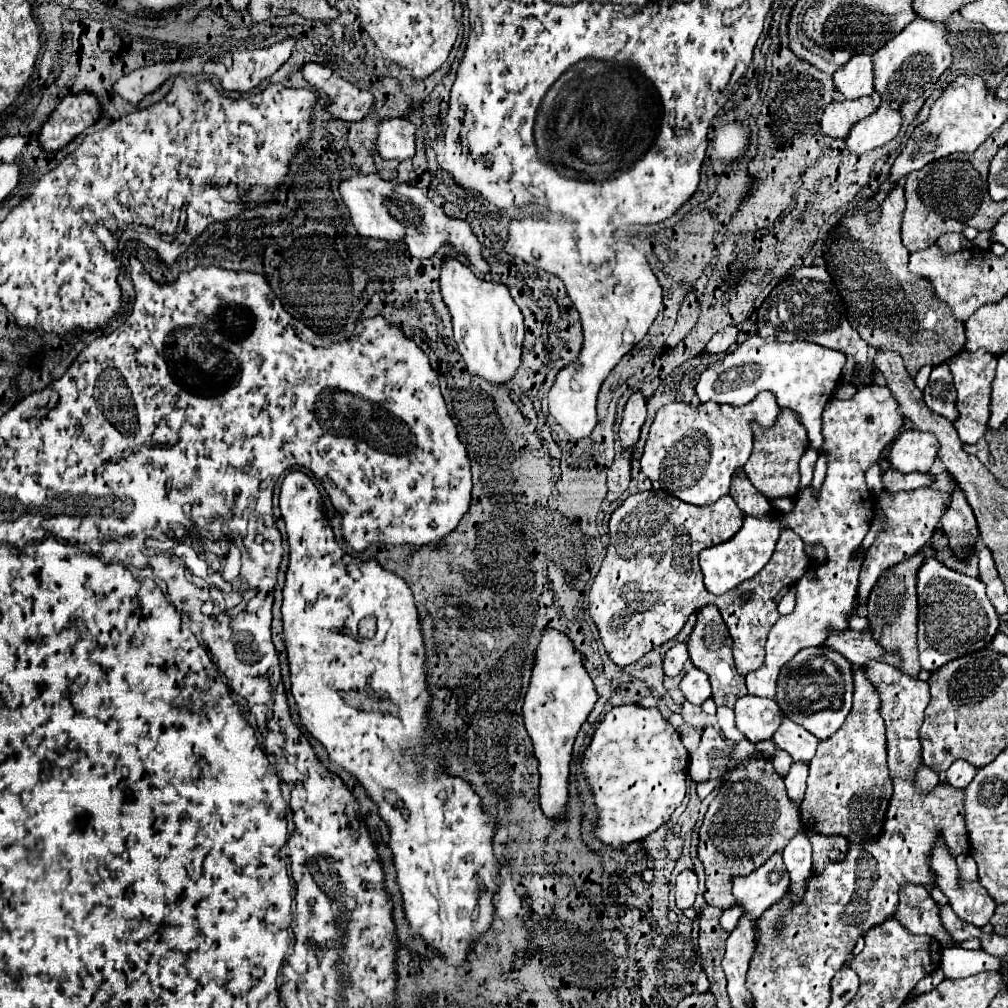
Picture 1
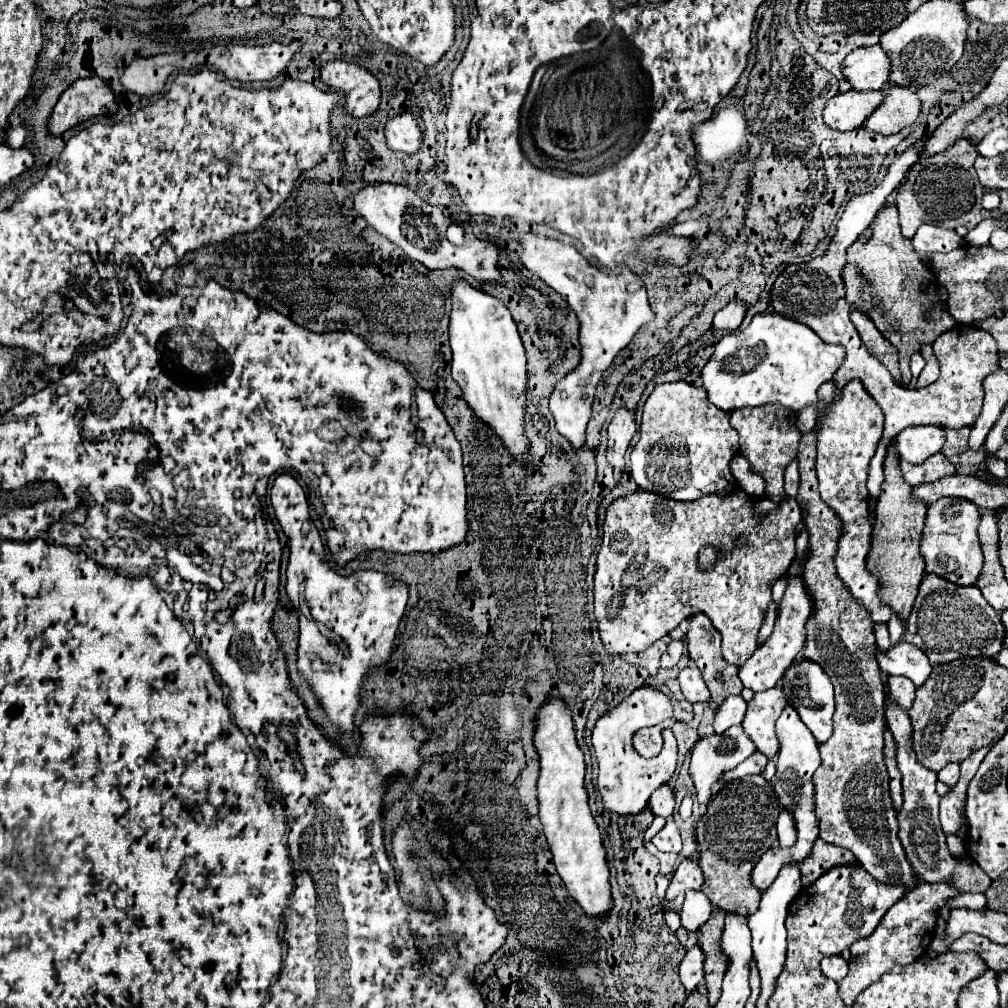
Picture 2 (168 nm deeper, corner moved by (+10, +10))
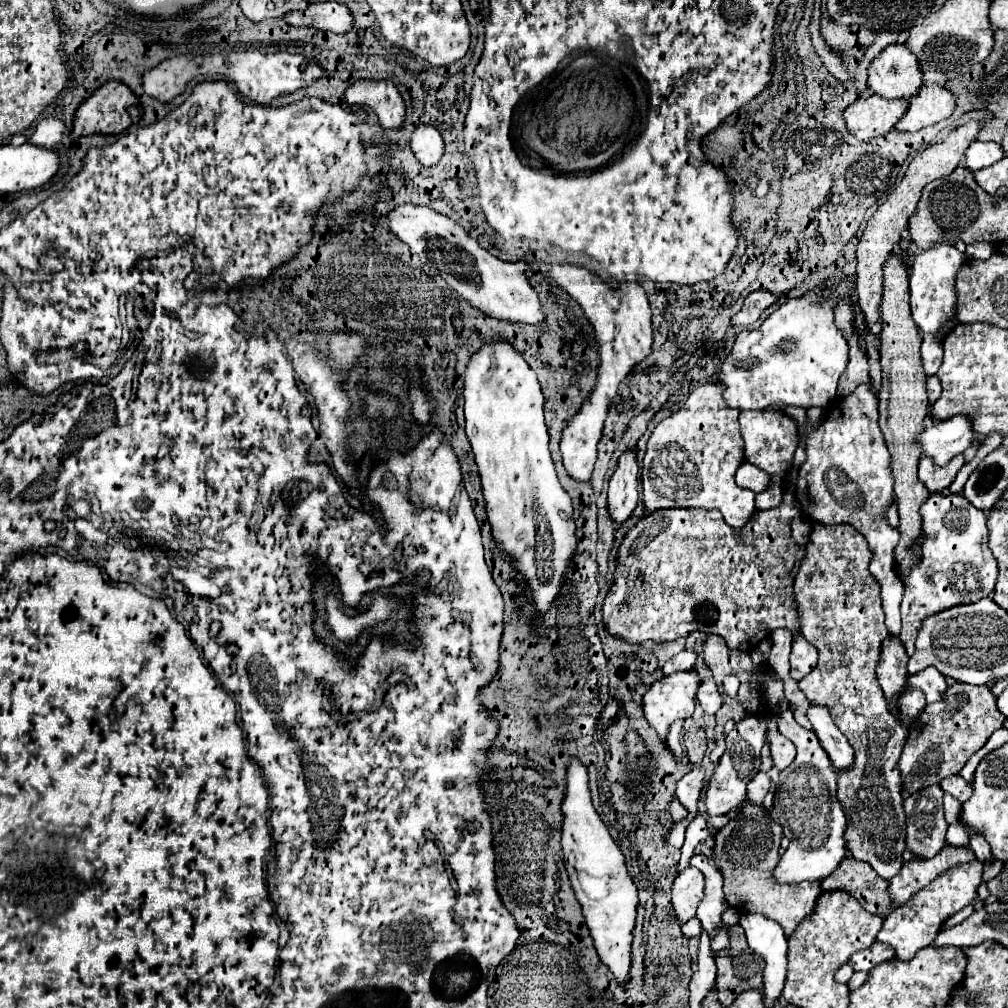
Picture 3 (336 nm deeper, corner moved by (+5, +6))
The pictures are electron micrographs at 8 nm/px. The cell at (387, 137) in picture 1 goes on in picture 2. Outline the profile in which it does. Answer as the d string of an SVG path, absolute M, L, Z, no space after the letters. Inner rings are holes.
M411 114L395 116L385 126L387 146L405 154L415 154L423 144L423 132Z

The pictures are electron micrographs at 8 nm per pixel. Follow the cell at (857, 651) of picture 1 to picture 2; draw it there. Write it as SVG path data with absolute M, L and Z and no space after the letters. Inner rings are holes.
M903 640L903 646L893 646L887 654L881 654L877 650L877 656L879 656L879 666L885 674L905 676L917 688L923 686L923 682L931 674L931 662L927 654L905 640Z

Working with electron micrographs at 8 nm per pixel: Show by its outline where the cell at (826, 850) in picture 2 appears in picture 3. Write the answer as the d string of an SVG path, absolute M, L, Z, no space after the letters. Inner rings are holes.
M844 858L840 866L824 880L820 880L820 888L826 890L848 890L854 894L864 910L888 914L890 910L890 898L888 898L888 882L882 880L872 866L866 862L858 862L854 858Z

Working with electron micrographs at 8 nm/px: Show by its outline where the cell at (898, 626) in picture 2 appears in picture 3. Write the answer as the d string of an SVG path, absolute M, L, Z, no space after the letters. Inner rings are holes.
M932 494L922 504L922 520L922 560L904 578L900 640L904 642L908 656L914 654L916 630L926 616L956 604L970 604L990 596L998 576L996 560L988 548L986 516L982 510L976 510L962 494Z

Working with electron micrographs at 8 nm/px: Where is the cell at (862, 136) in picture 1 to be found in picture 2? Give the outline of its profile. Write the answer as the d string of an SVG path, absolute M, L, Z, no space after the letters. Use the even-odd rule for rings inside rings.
M891 86L883 106L867 118L863 128L877 134L895 134L905 126L915 124L921 114L921 100L915 92L905 86Z

